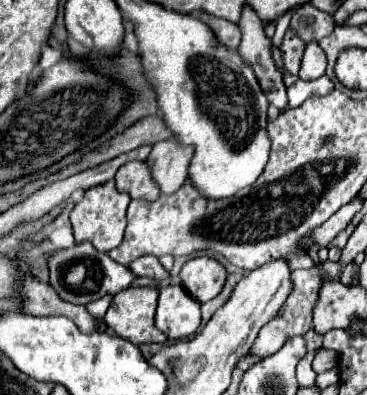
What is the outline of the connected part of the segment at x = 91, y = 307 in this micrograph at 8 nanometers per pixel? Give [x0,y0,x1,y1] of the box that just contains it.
[86,296,112,318]

